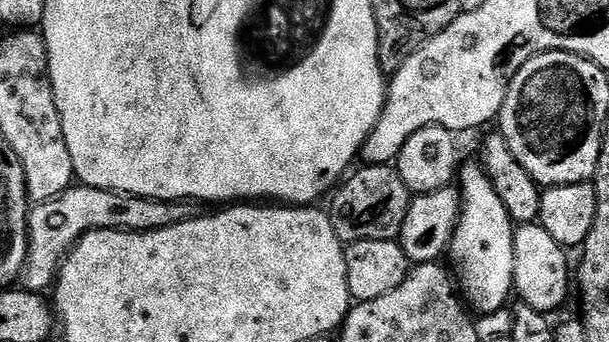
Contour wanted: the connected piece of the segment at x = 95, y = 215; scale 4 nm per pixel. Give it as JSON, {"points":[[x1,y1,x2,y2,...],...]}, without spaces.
{"points":[[70,186,63,194,34,203,29,209,29,253,25,271,21,273,20,287,27,292,39,293,52,289,55,277,61,271,62,260,82,240,86,232,150,232,175,226,184,220,194,220,202,212,202,205,197,202,152,200,111,190]]}

